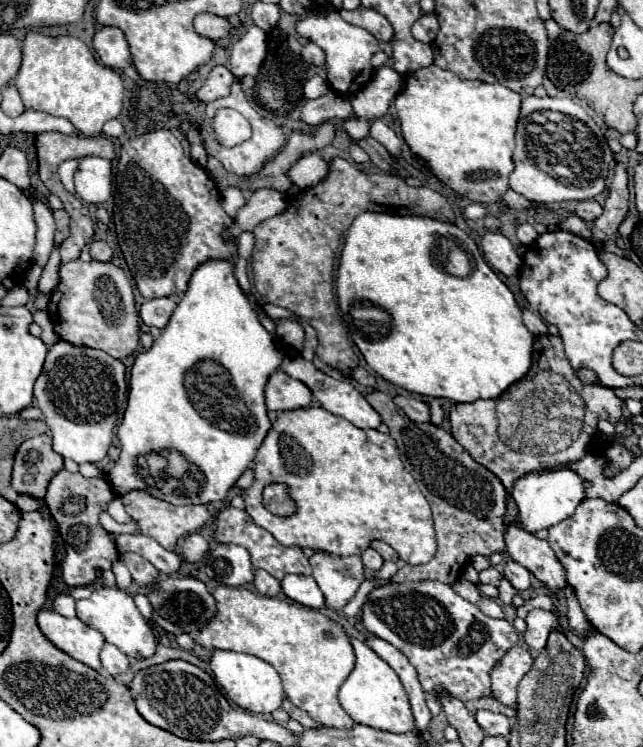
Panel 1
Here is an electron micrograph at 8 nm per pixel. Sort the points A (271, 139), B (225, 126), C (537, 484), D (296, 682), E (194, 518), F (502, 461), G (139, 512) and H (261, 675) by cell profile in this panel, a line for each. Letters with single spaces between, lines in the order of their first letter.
A
B
C
D
E G
F
H

